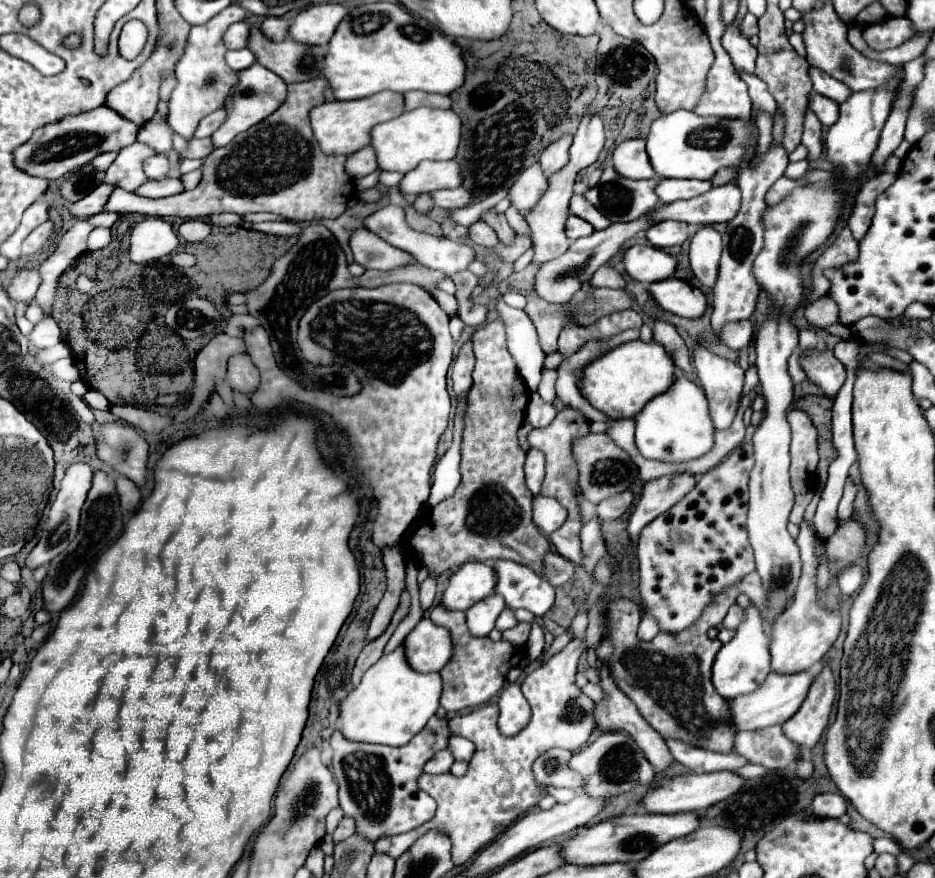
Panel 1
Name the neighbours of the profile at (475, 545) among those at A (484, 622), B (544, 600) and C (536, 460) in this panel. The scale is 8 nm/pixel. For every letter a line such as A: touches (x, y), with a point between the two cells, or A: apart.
A: apart
B: touches (520, 564)
C: touches (524, 476)

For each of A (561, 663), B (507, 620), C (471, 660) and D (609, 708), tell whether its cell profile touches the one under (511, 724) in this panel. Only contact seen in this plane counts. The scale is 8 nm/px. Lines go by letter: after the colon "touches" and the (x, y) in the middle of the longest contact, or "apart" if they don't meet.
A: touches (528, 721)
B: apart
C: touches (501, 690)
D: apart

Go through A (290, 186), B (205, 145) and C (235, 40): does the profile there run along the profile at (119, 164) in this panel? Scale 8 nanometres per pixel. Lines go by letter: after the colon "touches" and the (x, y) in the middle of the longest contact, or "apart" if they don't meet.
A: touches (123, 189)
B: apart
C: apart

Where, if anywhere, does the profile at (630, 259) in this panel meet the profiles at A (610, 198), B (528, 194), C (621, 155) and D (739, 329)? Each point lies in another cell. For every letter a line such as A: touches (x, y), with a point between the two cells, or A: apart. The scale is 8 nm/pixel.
A: apart
B: apart
C: apart
D: apart

